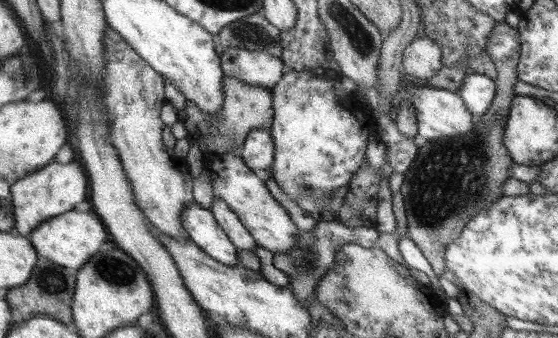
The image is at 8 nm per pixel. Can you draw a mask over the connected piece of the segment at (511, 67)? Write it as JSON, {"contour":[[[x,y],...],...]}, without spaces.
{"contour":[[[497,22],[489,38],[488,52],[497,67],[497,98],[489,111],[476,120],[474,135],[464,135],[448,141],[426,141],[418,147],[415,158],[404,174],[401,185],[406,208],[407,235],[428,257],[434,273],[448,274],[444,243],[456,239],[465,225],[482,210],[486,210],[503,196],[502,185],[511,177],[512,156],[505,147],[505,128],[510,107],[517,97],[517,67],[520,65],[520,32],[506,22]]]}

